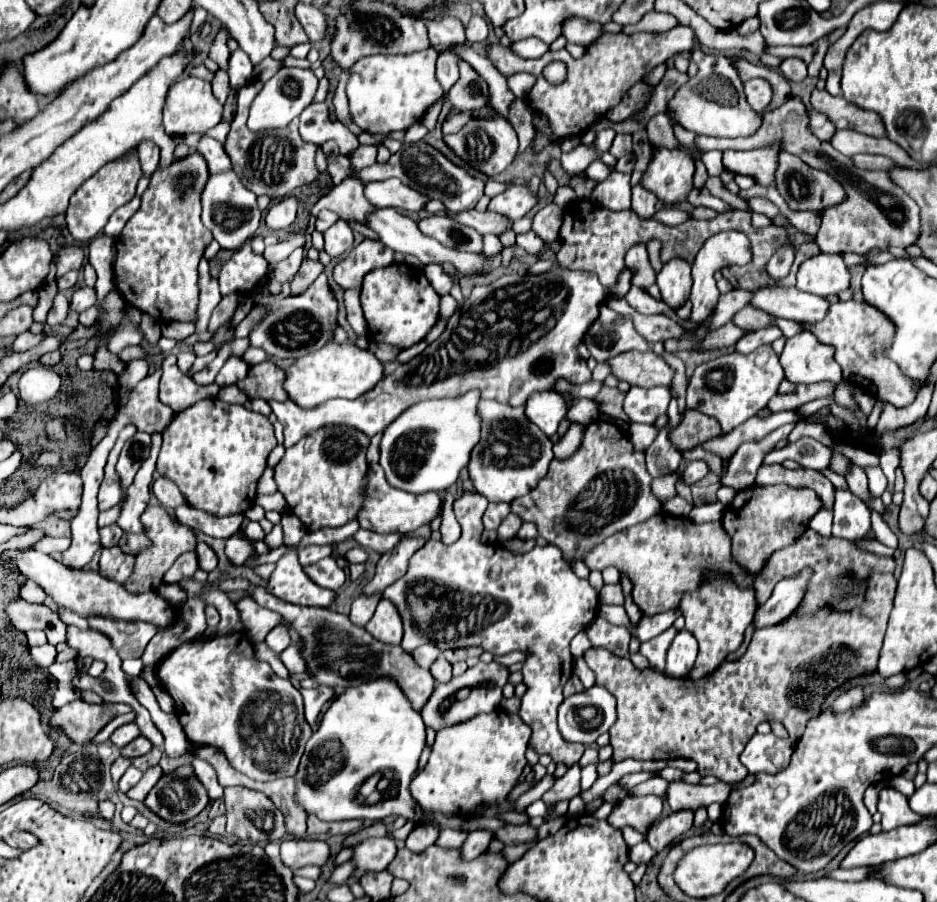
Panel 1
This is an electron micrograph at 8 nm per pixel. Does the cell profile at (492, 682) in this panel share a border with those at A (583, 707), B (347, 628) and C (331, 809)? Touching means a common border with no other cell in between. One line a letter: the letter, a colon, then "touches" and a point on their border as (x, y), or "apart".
A: apart
B: touches (428, 698)
C: touches (422, 719)

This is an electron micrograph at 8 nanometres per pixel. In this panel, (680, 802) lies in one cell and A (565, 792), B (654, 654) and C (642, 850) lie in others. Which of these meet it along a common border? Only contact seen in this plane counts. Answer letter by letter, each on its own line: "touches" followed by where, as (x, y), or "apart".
A: apart
B: apart
C: apart

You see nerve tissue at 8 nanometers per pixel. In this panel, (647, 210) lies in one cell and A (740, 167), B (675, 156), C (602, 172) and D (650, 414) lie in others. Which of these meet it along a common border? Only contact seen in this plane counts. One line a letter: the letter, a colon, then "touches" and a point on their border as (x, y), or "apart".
A: apart
B: touches (653, 194)
C: apart
D: apart

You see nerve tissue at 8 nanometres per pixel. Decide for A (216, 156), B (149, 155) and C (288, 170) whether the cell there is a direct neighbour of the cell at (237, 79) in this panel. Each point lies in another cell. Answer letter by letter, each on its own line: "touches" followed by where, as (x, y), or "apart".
A: apart
B: apart
C: touches (244, 84)

